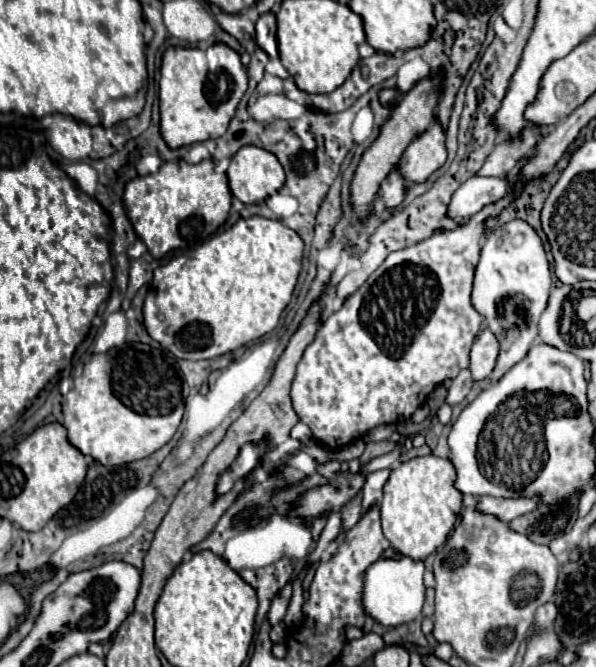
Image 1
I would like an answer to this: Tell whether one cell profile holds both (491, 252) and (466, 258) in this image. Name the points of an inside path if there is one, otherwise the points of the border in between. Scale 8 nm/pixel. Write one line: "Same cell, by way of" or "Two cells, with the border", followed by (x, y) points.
Two cells, with the border (484, 237), (471, 294), (472, 305), (482, 315), (484, 325)

